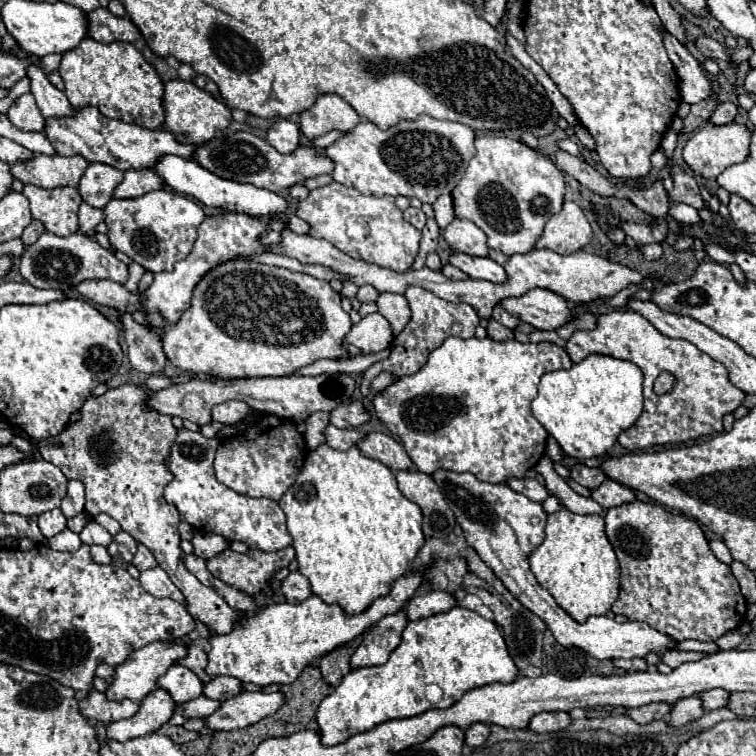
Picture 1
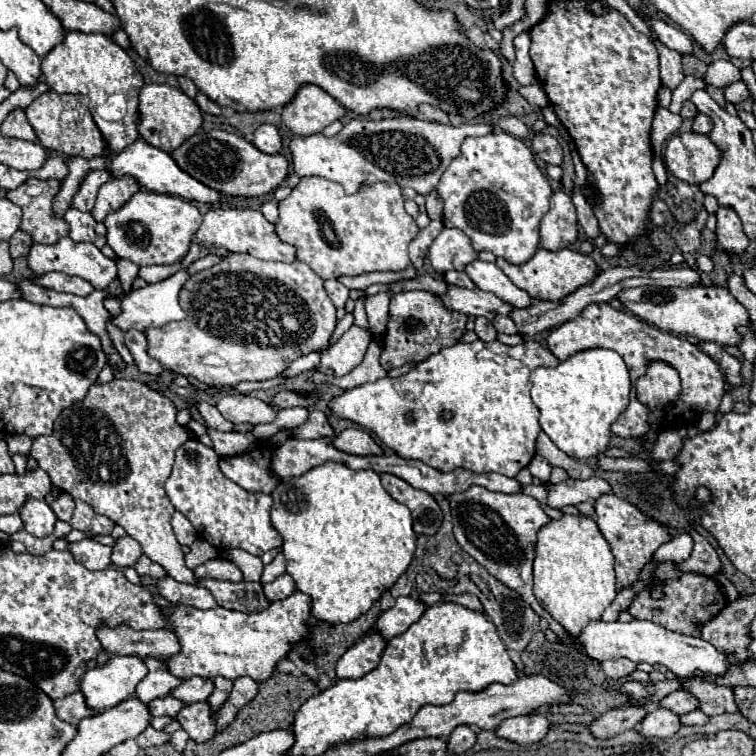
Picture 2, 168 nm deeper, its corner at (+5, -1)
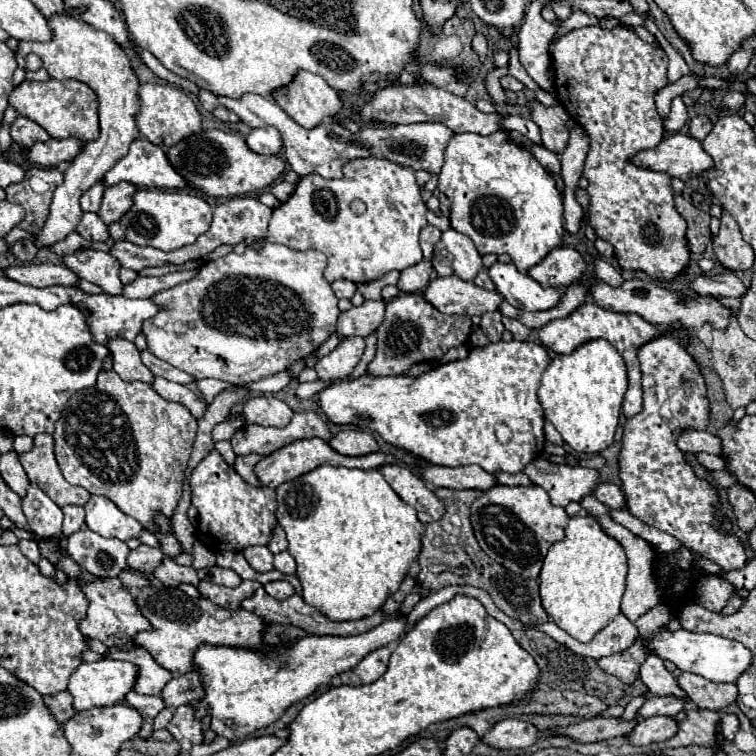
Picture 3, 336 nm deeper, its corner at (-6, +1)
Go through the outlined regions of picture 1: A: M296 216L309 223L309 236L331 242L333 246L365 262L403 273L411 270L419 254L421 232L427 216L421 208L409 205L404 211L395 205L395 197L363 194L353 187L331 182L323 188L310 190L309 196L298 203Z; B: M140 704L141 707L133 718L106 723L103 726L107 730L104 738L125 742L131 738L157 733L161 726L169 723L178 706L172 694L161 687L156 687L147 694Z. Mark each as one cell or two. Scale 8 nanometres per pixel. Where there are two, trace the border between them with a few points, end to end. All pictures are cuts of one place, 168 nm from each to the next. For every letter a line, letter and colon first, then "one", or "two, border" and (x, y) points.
A: two, border (403, 211), (402, 217), (419, 230)
B: one

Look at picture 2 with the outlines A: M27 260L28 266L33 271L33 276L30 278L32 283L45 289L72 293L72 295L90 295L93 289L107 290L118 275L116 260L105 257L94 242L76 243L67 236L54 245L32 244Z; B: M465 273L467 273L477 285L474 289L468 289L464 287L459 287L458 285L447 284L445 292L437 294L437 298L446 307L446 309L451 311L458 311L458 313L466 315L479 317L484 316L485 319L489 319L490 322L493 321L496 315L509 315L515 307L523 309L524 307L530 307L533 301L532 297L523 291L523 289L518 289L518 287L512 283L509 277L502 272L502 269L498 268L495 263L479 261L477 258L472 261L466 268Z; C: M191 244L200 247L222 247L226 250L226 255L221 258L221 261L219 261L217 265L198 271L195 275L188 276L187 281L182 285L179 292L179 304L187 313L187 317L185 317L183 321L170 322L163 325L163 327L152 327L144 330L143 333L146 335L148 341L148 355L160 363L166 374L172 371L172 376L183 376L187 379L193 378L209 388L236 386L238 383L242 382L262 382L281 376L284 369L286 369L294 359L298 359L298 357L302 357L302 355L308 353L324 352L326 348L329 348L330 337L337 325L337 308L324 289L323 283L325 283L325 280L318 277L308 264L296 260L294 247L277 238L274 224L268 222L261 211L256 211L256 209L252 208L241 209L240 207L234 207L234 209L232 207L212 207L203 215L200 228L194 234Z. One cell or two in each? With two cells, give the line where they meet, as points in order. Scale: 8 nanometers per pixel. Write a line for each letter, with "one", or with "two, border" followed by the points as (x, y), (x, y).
A: two, border (33, 276), (44, 272), (60, 271), (79, 276), (94, 288)
B: two, border (477, 287), (493, 292), (514, 308)
C: two, border (226, 253), (229, 251), (243, 252), (261, 259), (282, 260), (284, 262), (295, 260)

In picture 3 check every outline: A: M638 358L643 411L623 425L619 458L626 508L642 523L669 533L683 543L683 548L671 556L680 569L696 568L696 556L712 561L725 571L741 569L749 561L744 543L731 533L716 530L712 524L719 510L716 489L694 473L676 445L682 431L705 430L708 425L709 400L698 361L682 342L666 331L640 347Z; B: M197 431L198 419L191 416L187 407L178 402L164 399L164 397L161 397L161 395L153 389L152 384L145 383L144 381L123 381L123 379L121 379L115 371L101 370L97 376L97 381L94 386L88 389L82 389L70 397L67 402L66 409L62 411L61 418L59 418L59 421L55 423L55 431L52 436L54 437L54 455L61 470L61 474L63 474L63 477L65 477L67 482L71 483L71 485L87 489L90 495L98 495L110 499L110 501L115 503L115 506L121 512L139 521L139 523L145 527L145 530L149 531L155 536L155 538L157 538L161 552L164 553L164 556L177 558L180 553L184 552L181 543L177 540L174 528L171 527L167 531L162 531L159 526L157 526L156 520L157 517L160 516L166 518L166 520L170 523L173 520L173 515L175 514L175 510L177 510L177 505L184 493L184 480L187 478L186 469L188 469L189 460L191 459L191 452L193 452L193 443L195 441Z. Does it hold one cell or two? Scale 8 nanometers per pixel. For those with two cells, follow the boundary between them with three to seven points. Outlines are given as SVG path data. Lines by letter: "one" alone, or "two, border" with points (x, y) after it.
A: one
B: one

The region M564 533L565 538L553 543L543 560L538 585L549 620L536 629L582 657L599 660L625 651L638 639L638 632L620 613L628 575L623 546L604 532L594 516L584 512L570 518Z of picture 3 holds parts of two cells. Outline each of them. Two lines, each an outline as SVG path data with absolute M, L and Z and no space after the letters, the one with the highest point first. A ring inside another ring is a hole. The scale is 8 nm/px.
M583 512L571 517L564 533L565 538L553 543L543 560L538 578L541 604L557 626L587 643L620 612L628 559L619 541L604 532L592 515Z
M620 612L611 623L597 632L595 637L587 643L581 643L581 641L571 637L567 631L563 631L561 627L557 626L552 619L549 619L546 623L536 625L536 629L545 633L557 643L565 645L577 655L591 657L595 660L625 651L638 639L637 627Z

